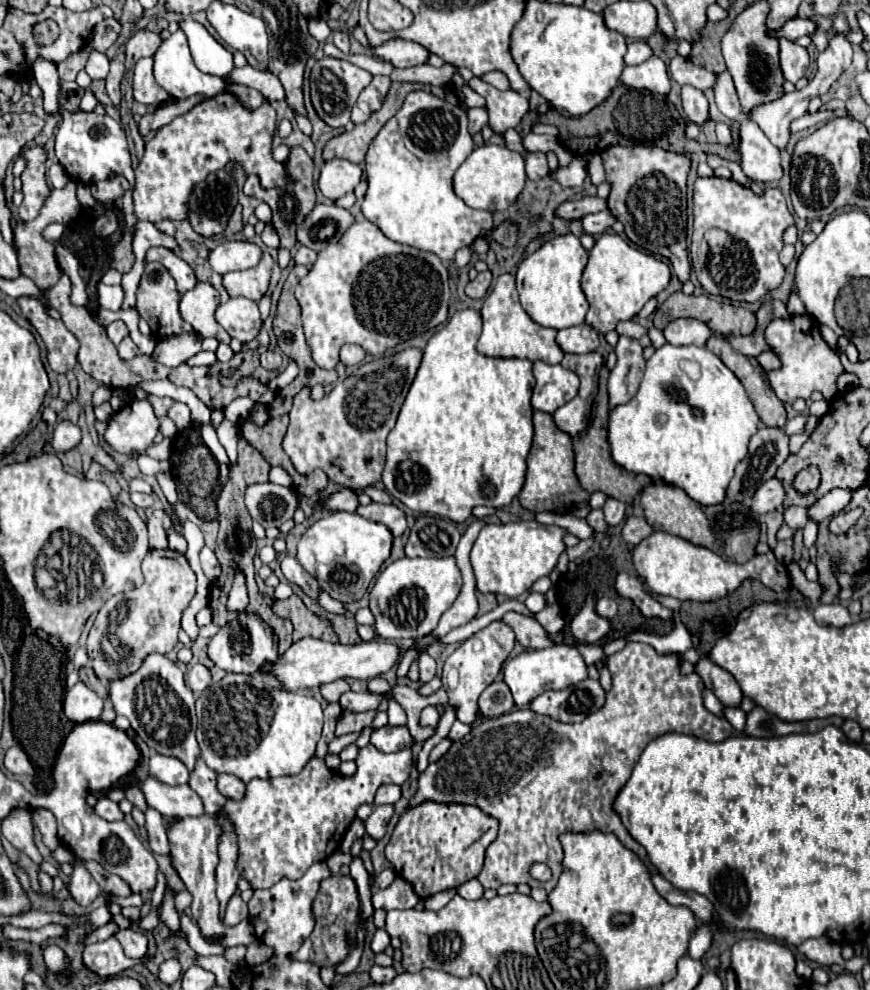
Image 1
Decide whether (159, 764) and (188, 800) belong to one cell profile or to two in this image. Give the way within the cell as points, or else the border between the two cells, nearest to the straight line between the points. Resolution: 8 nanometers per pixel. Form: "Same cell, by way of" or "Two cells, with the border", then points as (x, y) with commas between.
Two cells, with the border (150, 776), (170, 786), (184, 785), (188, 783)

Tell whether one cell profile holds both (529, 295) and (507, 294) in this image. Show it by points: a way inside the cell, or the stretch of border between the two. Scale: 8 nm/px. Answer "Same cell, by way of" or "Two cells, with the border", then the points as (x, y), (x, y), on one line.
Two cells, with the border (514, 274), (522, 308), (540, 326), (555, 328), (557, 331)

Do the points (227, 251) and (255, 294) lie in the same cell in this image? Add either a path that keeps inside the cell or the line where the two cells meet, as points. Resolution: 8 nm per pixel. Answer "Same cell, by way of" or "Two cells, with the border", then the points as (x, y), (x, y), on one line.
Two cells, with the border (223, 275), (227, 274), (228, 272), (247, 270), (248, 268), (253, 268), (254, 266), (257, 266), (260, 263), (260, 260), (263, 258), (264, 252)

